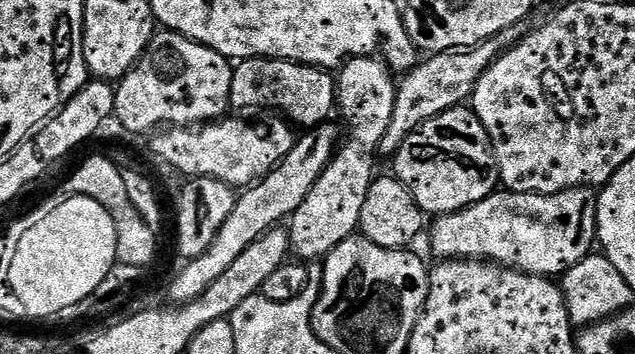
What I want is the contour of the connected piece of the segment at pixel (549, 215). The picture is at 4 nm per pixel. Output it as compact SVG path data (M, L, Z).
M592 188L568 189L559 191L555 195L539 195L538 193L511 193L508 191L498 191L492 193L487 199L475 203L466 209L460 209L458 213L446 213L438 216L433 225L433 234L429 237L429 245L433 248L433 253L441 261L491 261L494 265L505 265L509 269L517 269L520 273L530 273L536 277L548 277L557 279L575 267L583 258L594 252L597 245L597 193Z

